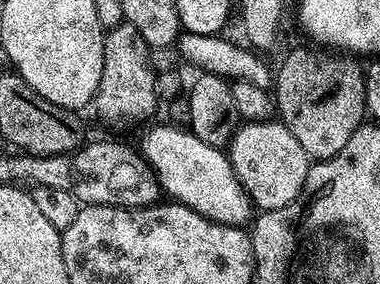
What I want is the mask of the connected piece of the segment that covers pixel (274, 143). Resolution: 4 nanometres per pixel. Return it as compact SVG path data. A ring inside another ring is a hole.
M274 118L243 123L230 137L228 157L240 186L250 196L251 205L263 212L275 212L291 204L300 194L312 163L304 146L292 138L292 130Z

